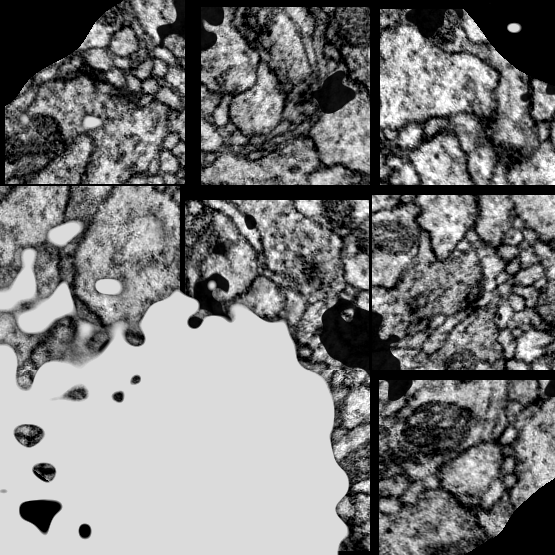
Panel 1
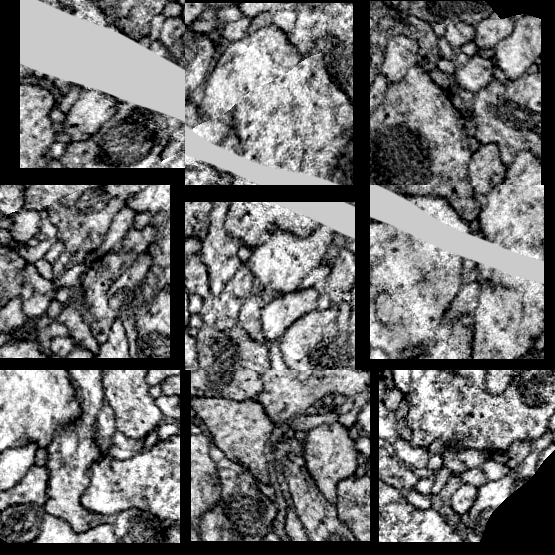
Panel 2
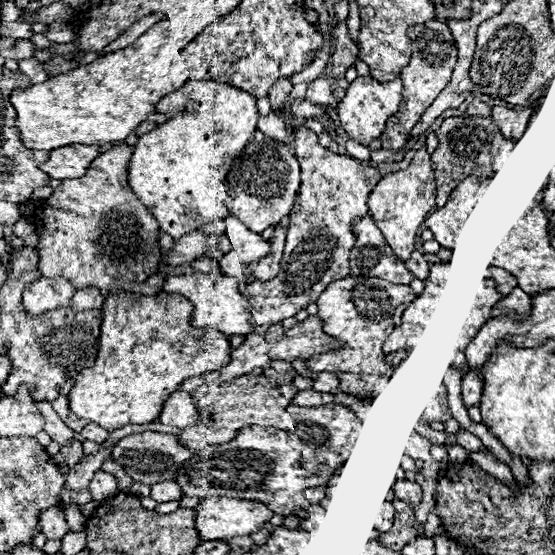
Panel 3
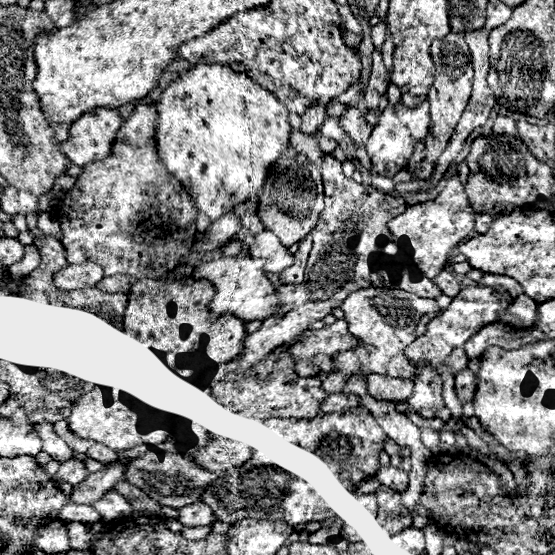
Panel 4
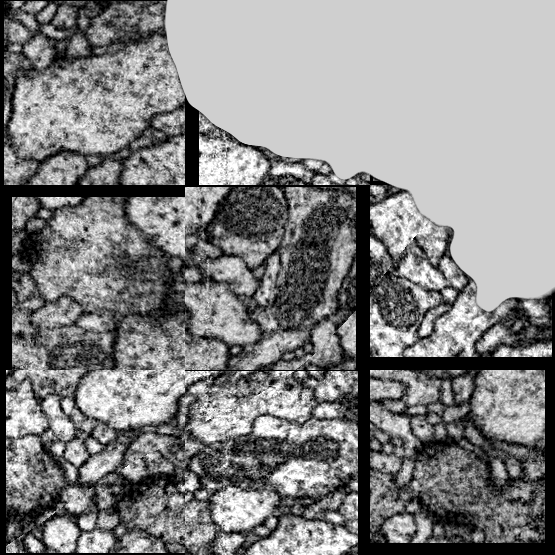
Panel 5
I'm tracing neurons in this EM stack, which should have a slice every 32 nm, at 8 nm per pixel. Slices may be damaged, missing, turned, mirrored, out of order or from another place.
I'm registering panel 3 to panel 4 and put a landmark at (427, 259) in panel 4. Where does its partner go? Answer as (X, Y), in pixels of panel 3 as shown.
(399, 238)

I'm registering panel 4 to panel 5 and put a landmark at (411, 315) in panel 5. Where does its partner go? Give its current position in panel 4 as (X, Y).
(408, 318)

